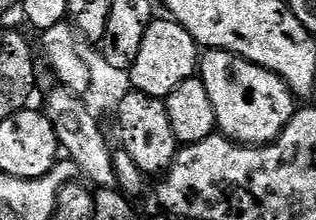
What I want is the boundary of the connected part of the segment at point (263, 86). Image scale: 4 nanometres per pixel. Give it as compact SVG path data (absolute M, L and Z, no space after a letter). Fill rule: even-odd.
M208 50L202 56L198 74L203 80L205 89L209 89L209 101L213 101L213 113L217 113L217 121L219 122L218 130L234 142L244 145L271 143L295 116L297 100L281 76L274 75L261 65L250 63L248 59L242 59L240 55L234 55L228 51Z

